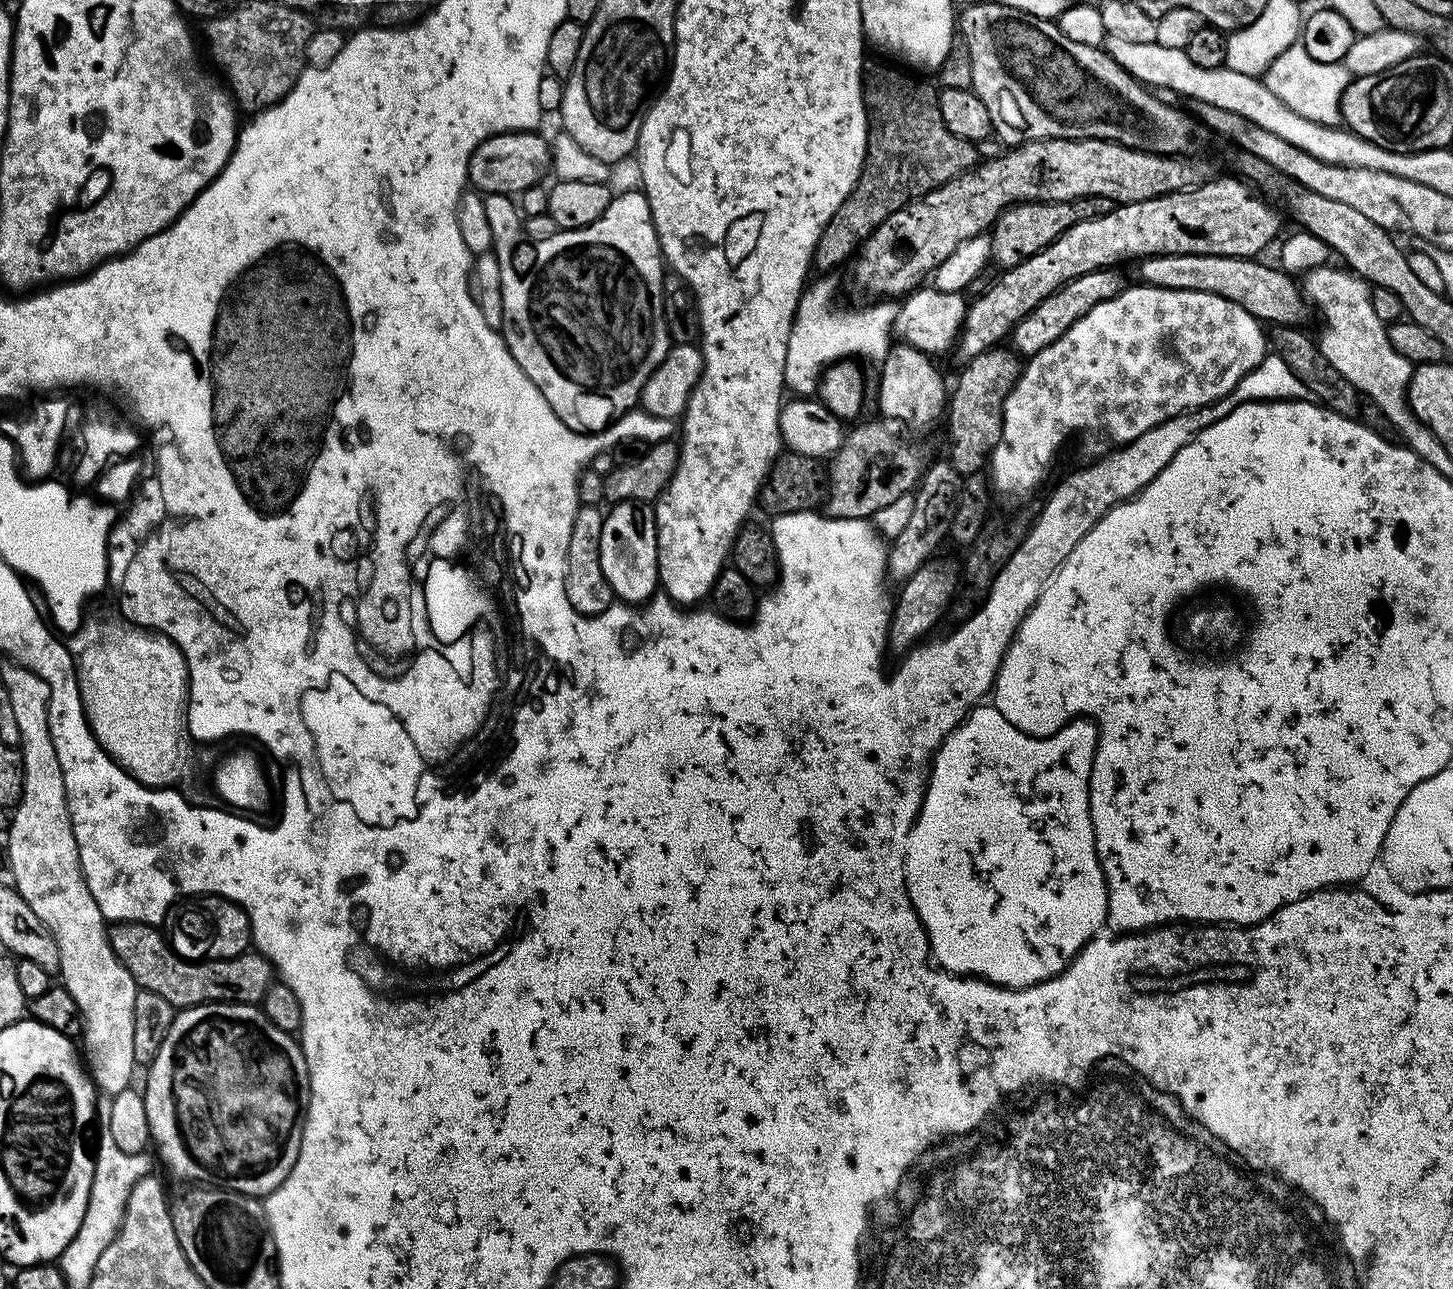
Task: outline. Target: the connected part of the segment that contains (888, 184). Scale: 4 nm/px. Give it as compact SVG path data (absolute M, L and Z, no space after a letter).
M880 64L873 68L871 65L862 79L864 109L868 111L868 152L854 190L838 206L834 218L830 218L818 238L814 257L817 269L838 267L890 214L978 163L977 145L973 141L959 140L949 132L942 135L944 123L935 87L932 89L928 84L902 76L896 68L883 68Z

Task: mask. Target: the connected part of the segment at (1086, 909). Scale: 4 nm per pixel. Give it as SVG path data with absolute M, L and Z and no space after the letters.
M984 707L974 708L967 719L944 739L934 757L924 805L906 841L904 881L908 897L928 935L931 959L943 971L954 976L983 979L1000 987L1028 988L1060 975L1088 943L1101 935L1108 923L1108 884L1096 854L1096 835L1090 810L1091 770L1100 746L1100 730L1093 721L1077 718L1053 736L1031 736L1002 718L996 707Z

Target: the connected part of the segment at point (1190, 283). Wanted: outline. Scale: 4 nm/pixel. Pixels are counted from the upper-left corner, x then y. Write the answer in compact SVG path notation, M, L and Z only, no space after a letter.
M1151 256L1148 260L1139 261L1138 268L1140 268L1140 276L1145 285L1153 288L1173 288L1176 291L1200 291L1206 294L1220 295L1222 298L1228 300L1230 303L1237 304L1244 312L1248 312L1256 321L1268 324L1296 324L1304 316L1304 308L1306 309L1306 301L1296 286L1292 282L1293 277L1289 273L1281 270L1279 267L1267 268L1264 264L1259 264L1261 261L1256 258L1241 258L1238 256Z

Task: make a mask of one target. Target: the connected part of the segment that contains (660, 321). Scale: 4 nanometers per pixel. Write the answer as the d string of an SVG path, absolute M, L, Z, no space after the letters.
M636 190L636 192L624 192L621 194L621 196L620 193L613 195L610 206L608 207L608 209L606 209L606 211L604 211L602 218L595 220L588 228L559 229L554 236L549 236L546 239L535 241L530 238L524 237L524 224L519 213L519 209L517 208L517 205L513 203L511 199L509 199L509 197L489 195L485 200L488 201L485 202L484 208L482 208L482 212L483 215L487 216L488 218L488 225L490 226L493 242L492 252L499 264L499 274L501 275L502 279L502 306L504 312L504 321L508 324L501 327L500 333L507 344L507 349L510 350L511 356L517 362L518 366L521 366L523 372L528 378L530 378L530 382L534 382L534 386L538 386L538 390L550 402L550 406L554 410L554 414L558 414L558 418L563 421L564 424L575 429L576 432L583 432L585 434L595 434L604 431L604 429L608 427L608 425L613 424L616 420L619 420L620 417L624 415L624 413L633 411L633 409L635 409L637 405L640 404L640 395L642 394L642 390L646 386L646 382L650 378L650 374L654 370L658 370L658 366L666 358L668 349L673 347L674 344L672 337L668 335L668 319L664 317L664 302L662 299L666 292L666 287L664 288L664 272L666 273L666 264L662 259L660 240L658 239L658 237L656 237L656 227L652 225L652 215L650 214L648 199L644 197L643 191L640 190Z

